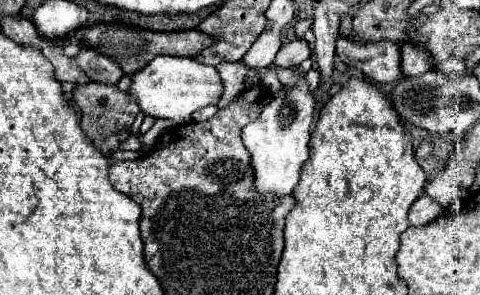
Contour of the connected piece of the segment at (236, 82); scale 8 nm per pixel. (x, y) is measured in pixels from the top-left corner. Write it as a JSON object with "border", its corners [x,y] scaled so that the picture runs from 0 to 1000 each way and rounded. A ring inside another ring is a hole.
{"border":[[[463,207],[458,220],[450,220],[450,241],[458,247],[458,268],[467,281],[467,315],[475,322],[454,342],[454,363],[471,363],[475,342],[508,308],[508,261],[517,234],[521,227],[508,220],[508,207]]]}

